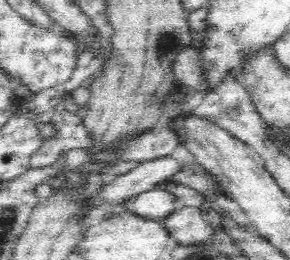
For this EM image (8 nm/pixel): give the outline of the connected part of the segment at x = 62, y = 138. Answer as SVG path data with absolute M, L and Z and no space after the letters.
M56 105L47 120L56 128L57 134L51 139L44 139L41 149L32 155L34 169L52 167L60 154L71 149L90 150L93 147L91 134L78 113L72 114L64 105Z

